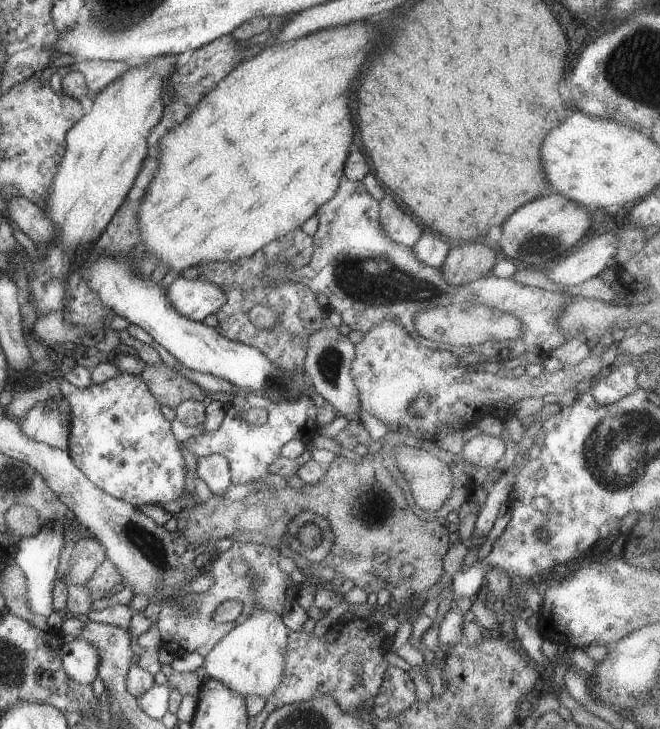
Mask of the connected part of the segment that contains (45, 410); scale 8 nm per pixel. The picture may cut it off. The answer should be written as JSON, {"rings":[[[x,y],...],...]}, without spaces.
{"rings":[[[50,400],[36,402],[32,409],[26,412],[26,416],[17,423],[22,434],[32,438],[34,442],[59,450],[68,450],[70,430],[62,424],[56,402],[50,402]]]}

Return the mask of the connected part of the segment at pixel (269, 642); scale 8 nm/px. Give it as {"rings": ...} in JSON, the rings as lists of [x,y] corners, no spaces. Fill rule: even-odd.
{"rings":[[[255,610],[231,632],[228,632],[205,657],[206,676],[222,682],[232,692],[244,696],[260,696],[267,700],[280,686],[284,676],[284,654],[291,632],[284,626],[280,615],[272,610]]]}

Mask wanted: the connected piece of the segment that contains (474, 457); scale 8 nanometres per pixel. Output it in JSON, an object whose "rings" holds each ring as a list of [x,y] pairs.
{"rings":[[[479,434],[478,437],[466,441],[459,455],[480,468],[491,471],[505,455],[505,443],[502,437]]]}

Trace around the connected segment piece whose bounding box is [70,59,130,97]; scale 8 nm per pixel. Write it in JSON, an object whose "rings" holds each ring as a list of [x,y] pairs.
{"rings":[[[85,60],[70,65],[72,70],[80,71],[85,76],[87,87],[94,97],[98,91],[107,87],[115,78],[120,78],[130,66],[125,61]]]}

